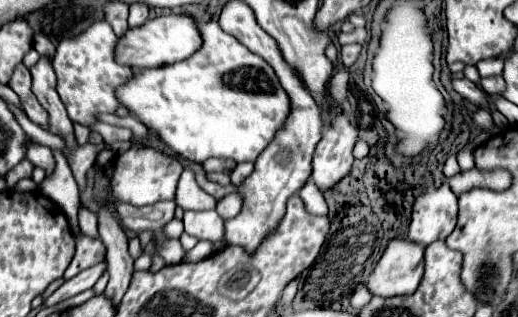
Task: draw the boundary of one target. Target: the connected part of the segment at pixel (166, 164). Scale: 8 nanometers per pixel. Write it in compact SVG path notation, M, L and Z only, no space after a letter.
M129 149L121 155L117 155L115 175L111 179L113 197L117 201L139 205L139 207L173 199L181 171L183 171L183 165L179 161L175 161L171 157L167 159L163 153L159 153L155 149Z

